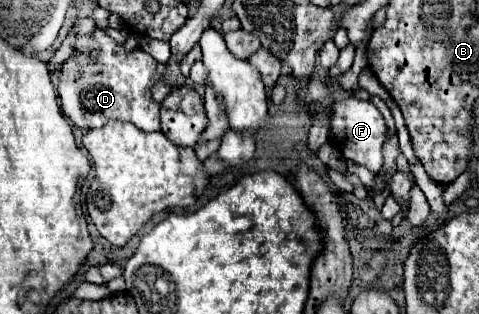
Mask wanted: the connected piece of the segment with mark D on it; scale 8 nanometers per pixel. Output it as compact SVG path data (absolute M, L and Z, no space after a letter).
M100 28L90 36L96 42L96 54L74 52L62 64L58 74L58 94L64 116L82 130L102 128L106 120L130 120L146 132L160 130L162 104L152 98L152 84L158 76L160 64L140 48L128 52Z

